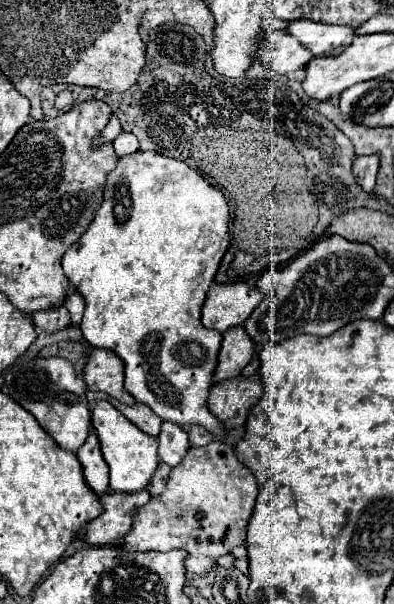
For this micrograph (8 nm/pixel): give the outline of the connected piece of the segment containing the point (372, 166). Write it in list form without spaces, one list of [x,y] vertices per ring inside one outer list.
[[[368,155],[368,157],[356,157],[352,163],[352,173],[356,183],[370,193],[374,189],[376,183],[376,173],[378,173],[378,157],[376,155]]]

